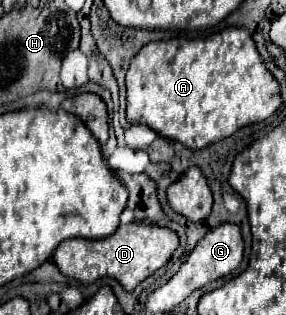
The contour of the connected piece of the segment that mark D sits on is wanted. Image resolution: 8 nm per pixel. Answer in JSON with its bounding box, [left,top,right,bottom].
[53,223,179,291]

